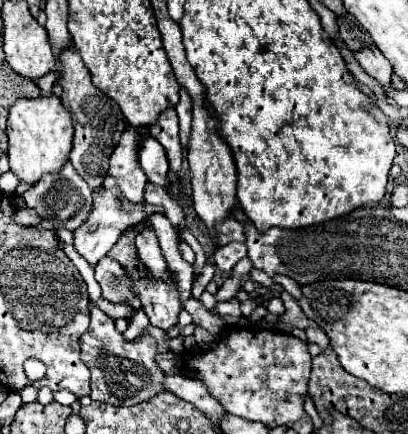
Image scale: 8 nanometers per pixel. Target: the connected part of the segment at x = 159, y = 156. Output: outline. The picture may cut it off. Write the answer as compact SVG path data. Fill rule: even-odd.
M144 135L138 159L140 159L140 165L142 165L148 181L152 181L164 189L172 187L172 183L168 179L168 159L166 159L166 153L162 151L162 145L156 139L152 139L150 135Z

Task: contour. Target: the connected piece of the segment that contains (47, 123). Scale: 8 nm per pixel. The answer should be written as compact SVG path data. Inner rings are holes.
M40 95L36 99L22 99L10 107L8 115L8 157L10 169L20 181L34 185L40 175L60 171L68 161L72 147L72 119L70 111L56 95Z

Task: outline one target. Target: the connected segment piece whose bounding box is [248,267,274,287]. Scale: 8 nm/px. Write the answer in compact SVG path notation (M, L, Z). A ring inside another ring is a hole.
M252 267L248 275L250 275L250 281L254 281L254 283L258 283L258 285L270 287L274 284L273 279L270 279L264 271L260 271L260 269L256 269L256 267Z

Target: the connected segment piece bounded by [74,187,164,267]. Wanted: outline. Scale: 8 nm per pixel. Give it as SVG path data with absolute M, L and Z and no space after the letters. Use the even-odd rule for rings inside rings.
M96 189L94 191L94 203L92 203L92 211L86 219L86 223L82 223L82 227L78 227L74 231L74 249L92 265L96 267L96 263L114 247L114 243L118 241L118 237L138 225L140 221L146 221L150 215L154 213L164 213L164 209L160 205L150 205L150 203L132 203L128 201L118 189Z

